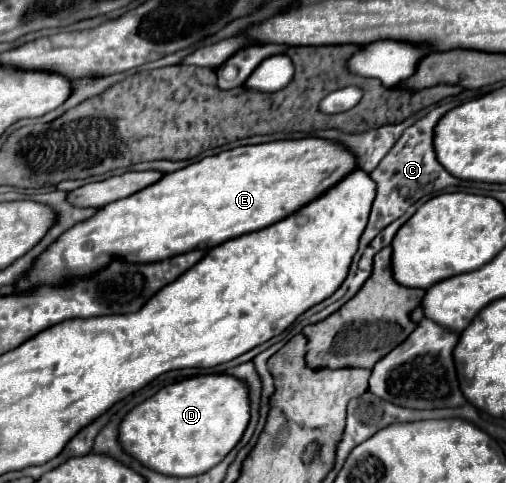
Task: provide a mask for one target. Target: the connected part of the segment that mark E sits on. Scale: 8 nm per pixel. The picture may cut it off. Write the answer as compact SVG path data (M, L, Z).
M300 138L300 140L276 140L256 146L240 146L216 156L202 158L182 170L164 174L156 184L100 208L90 220L84 220L64 232L36 262L28 276L18 280L18 292L30 290L42 278L62 278L62 274L86 274L94 266L106 266L114 254L130 258L130 262L154 262L154 258L170 258L170 254L182 254L182 250L194 250L194 246L218 246L236 236L272 226L286 216L294 214L308 202L322 196L336 186L352 170L358 168L356 156L340 142L324 138Z

